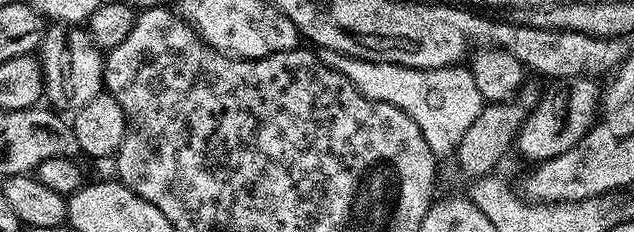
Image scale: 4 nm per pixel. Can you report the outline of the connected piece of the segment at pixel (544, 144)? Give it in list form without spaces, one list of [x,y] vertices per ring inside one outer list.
[[[591,75],[571,76],[565,80],[552,80],[549,88],[540,93],[540,101],[516,131],[515,151],[521,152],[531,162],[549,160],[558,154],[566,154],[588,133],[597,119],[596,107],[602,104],[602,88],[596,85]]]

